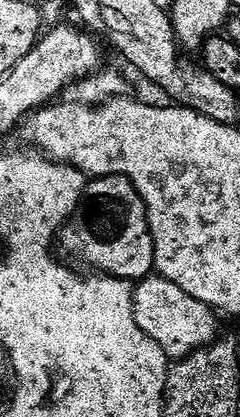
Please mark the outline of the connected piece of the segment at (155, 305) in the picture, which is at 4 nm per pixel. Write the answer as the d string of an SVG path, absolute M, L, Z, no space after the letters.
M150 275L136 282L133 290L133 314L141 330L151 335L151 339L163 347L165 356L170 359L188 357L196 349L212 345L219 337L218 314L160 275Z

